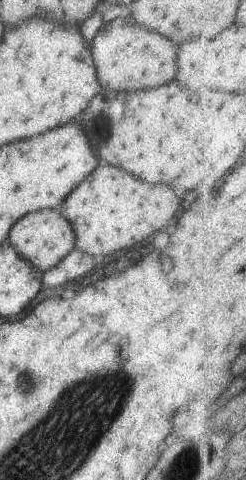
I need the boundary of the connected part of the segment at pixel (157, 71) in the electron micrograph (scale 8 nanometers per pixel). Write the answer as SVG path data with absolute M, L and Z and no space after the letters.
M128 19L104 23L89 45L96 77L106 91L136 91L170 83L176 75L176 45Z

